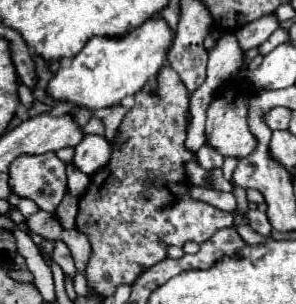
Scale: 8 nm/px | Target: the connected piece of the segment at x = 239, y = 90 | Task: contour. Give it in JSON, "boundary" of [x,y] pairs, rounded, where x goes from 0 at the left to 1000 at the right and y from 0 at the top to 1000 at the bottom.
{"boundary":[[[780,263],[760,270],[747,303],[726,316],[699,362],[699,474],[733,487],[753,513],[794,513],[794,520],[828,520],[868,487],[868,454],[841,428],[834,375],[841,375],[841,329],[855,316],[855,289],[821,276],[814,263]]]}

